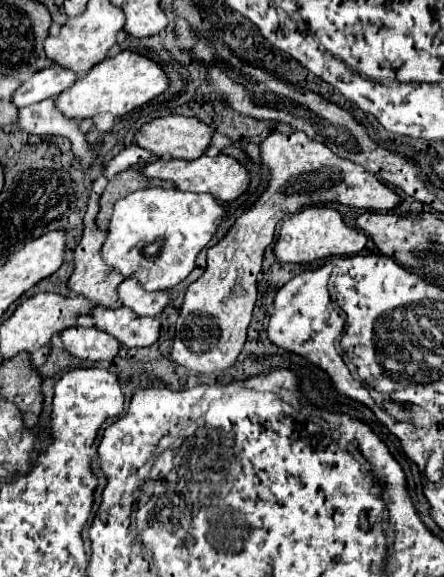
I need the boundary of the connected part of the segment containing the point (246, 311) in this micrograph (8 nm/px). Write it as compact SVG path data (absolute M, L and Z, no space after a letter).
M301 131L271 133L259 143L259 151L263 167L269 169L265 191L237 217L225 237L207 249L205 273L185 291L171 359L191 371L221 371L229 369L237 361L237 355L247 339L247 327L255 307L257 275L261 271L263 251L273 243L273 233L281 219L321 203L387 211L401 201L361 165L335 155L327 145L311 141Z

